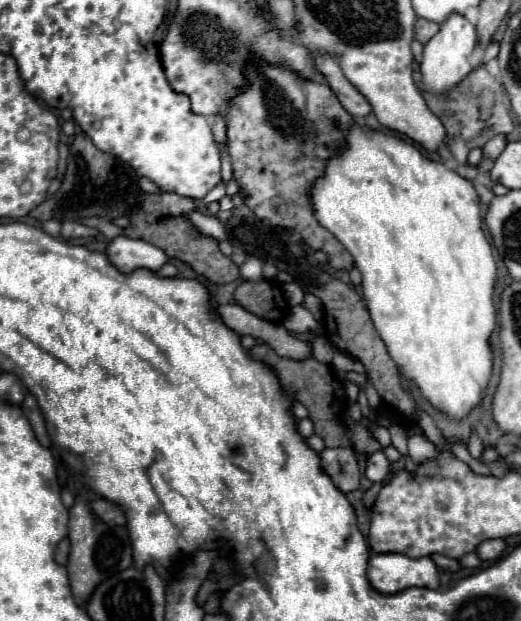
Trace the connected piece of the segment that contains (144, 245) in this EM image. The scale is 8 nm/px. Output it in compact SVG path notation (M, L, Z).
M124 235L114 237L108 243L106 257L120 273L132 273L136 269L158 271L164 263L168 263L166 253L162 253L162 249L158 249L156 245Z

